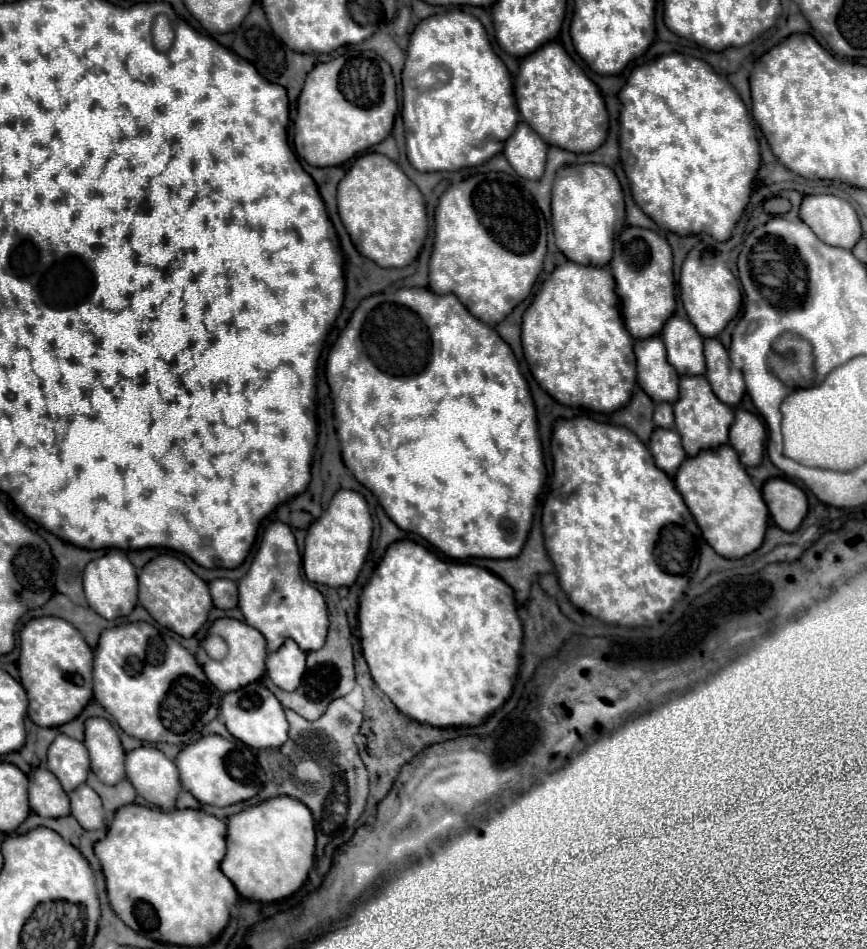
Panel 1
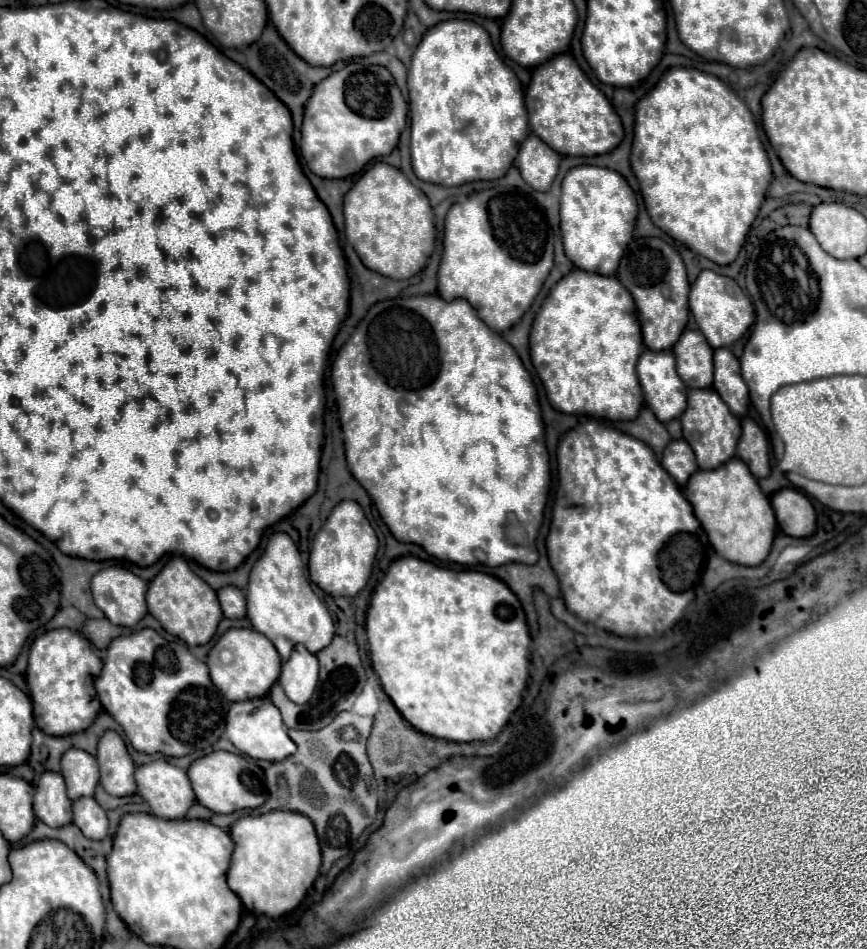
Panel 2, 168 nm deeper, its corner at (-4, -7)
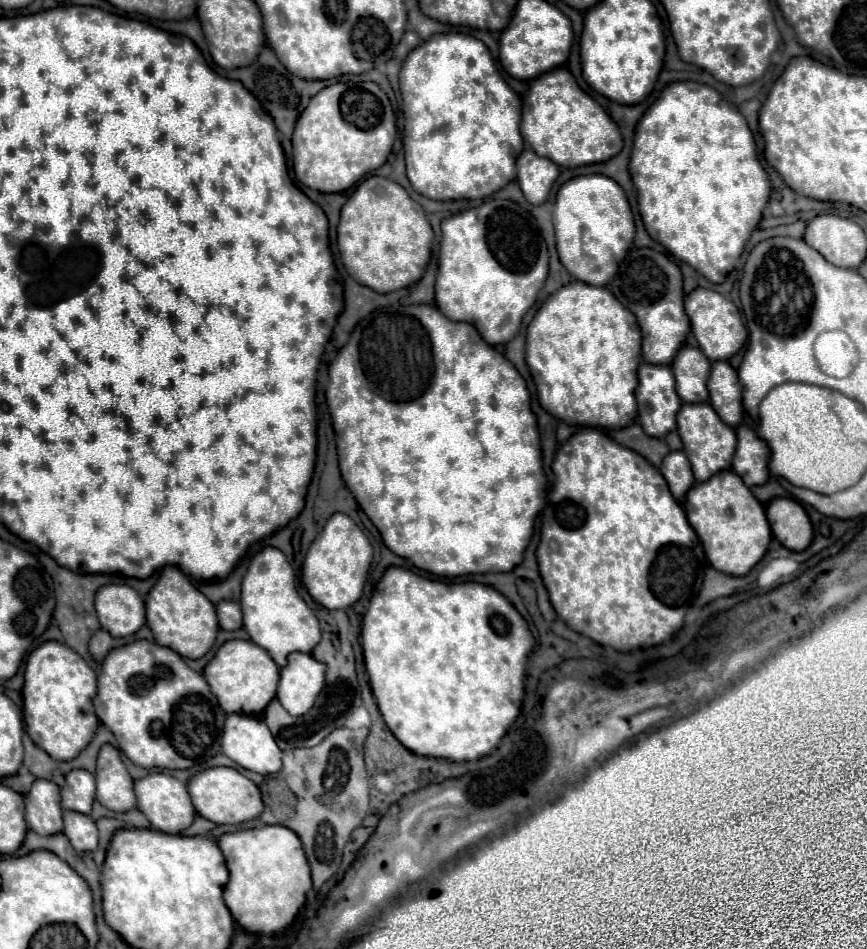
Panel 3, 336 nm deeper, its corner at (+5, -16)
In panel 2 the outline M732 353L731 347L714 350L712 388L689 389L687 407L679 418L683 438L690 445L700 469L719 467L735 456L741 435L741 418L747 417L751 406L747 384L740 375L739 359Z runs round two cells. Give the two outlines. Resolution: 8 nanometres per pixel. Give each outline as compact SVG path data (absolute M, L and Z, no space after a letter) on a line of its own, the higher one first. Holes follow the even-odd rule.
M731 347L714 350L712 388L721 396L731 413L738 418L745 418L751 406L749 390L740 375L739 359L732 353Z
M694 388L687 391L687 407L679 418L684 440L695 455L700 469L719 467L732 459L741 435L741 418L730 412L714 388Z

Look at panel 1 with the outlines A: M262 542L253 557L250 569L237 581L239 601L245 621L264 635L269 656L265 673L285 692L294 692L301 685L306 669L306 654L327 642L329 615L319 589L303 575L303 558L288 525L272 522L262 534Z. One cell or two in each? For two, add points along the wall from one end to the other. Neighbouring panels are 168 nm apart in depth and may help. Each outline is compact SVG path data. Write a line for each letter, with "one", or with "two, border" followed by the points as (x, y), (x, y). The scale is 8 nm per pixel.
A: two, border (269, 653), (279, 648), (287, 638), (291, 638), (306, 653)

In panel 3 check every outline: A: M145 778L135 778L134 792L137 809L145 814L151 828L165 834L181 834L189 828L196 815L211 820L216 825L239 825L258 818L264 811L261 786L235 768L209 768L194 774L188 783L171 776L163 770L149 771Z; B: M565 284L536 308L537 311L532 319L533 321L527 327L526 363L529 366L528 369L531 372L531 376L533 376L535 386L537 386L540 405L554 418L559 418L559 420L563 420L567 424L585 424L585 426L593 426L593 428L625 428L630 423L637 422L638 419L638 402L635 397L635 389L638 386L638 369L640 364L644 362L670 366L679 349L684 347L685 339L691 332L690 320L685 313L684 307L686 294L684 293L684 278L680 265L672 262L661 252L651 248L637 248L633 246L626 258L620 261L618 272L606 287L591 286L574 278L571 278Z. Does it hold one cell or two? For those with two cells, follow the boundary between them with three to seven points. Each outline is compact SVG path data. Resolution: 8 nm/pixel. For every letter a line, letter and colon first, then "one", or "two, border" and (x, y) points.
A: two, border (187, 783), (188, 794), (196, 814)
B: two, border (607, 286), (636, 319), (641, 334), (641, 359), (643, 361)

